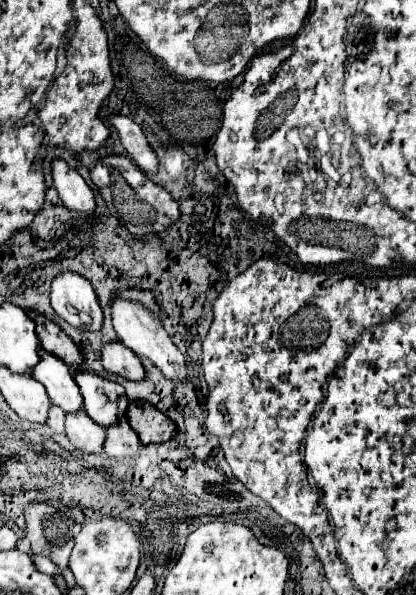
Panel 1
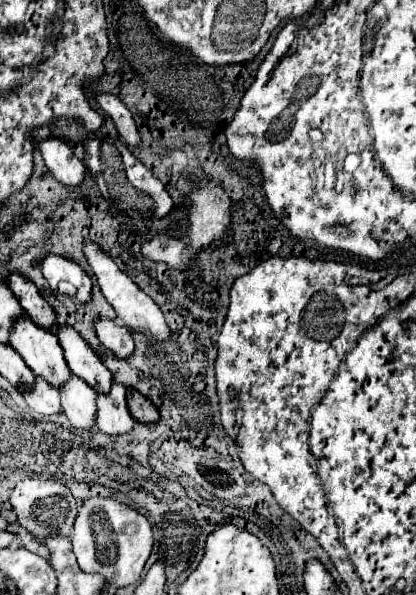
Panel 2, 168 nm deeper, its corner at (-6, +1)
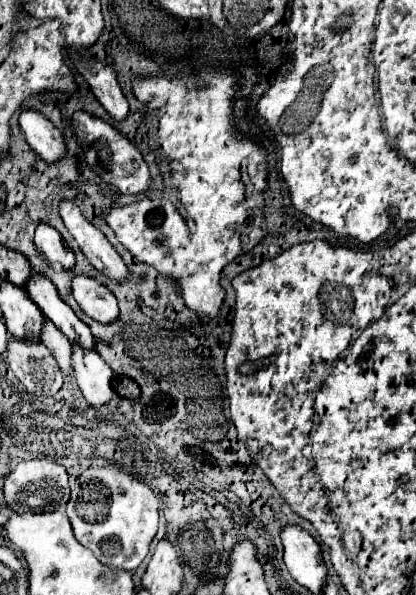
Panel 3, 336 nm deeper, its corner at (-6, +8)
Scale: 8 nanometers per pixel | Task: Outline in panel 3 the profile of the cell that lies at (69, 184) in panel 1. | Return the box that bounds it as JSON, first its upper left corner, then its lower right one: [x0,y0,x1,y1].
[18,108,66,162]

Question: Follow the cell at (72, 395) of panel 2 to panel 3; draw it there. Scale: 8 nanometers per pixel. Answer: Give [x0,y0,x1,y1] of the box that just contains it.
[40,316,70,378]

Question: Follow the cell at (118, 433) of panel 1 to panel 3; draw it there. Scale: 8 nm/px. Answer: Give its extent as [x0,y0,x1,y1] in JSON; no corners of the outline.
[72,344,116,408]

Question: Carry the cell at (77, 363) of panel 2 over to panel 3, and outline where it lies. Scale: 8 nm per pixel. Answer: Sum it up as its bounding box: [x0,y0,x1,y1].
[24,274,94,348]

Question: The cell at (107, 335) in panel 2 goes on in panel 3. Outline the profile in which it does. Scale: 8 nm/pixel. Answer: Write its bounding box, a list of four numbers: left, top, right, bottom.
[72,276,118,322]

